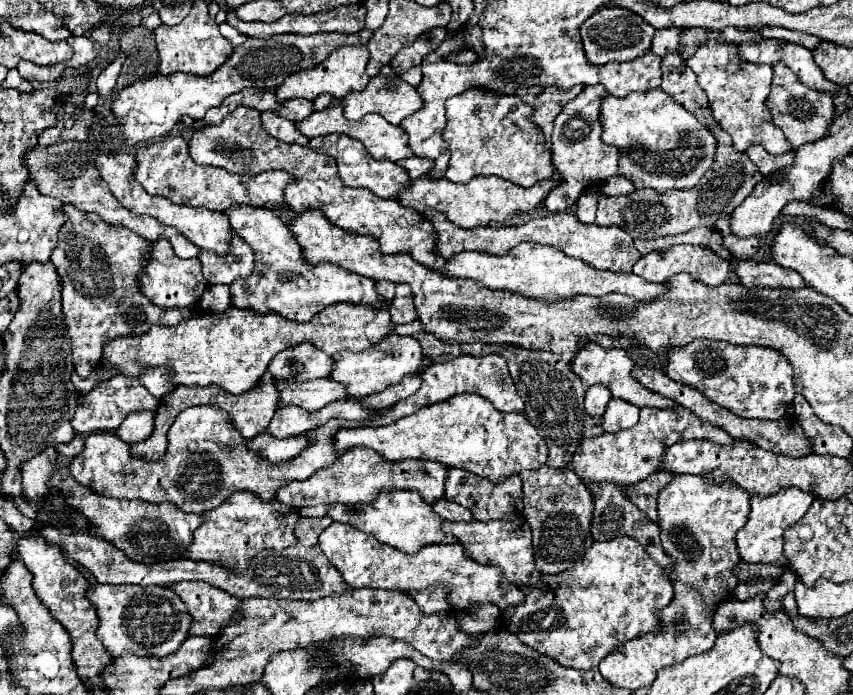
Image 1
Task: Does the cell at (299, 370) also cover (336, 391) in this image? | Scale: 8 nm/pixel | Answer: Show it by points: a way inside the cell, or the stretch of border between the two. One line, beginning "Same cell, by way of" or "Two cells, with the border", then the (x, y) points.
Two cells, with the border (274, 381), (287, 382), (288, 384), (301, 384), (318, 378), (330, 378)

